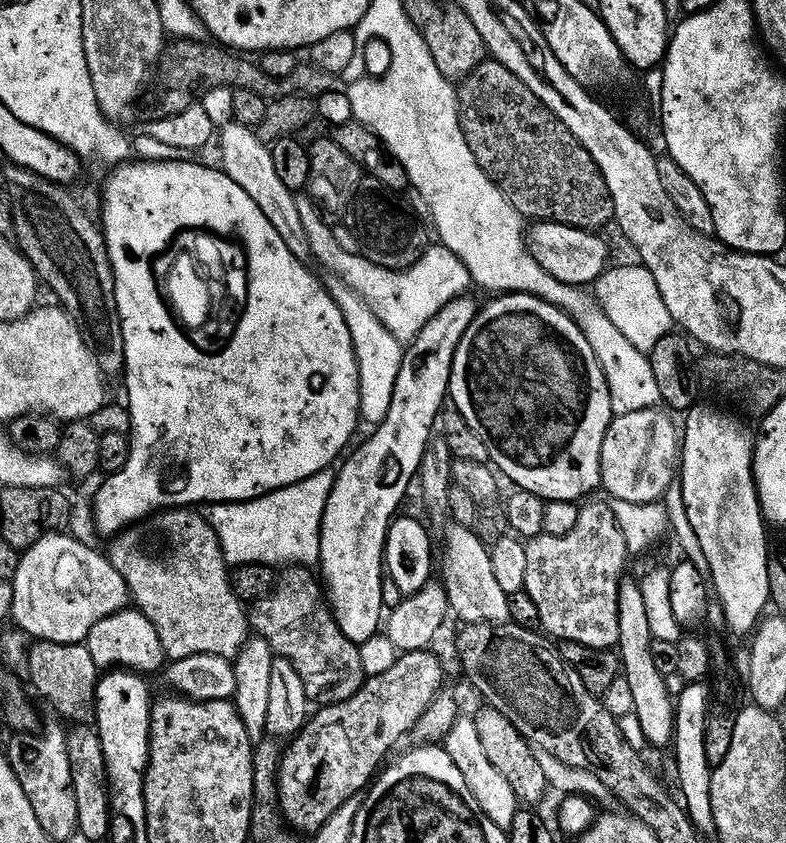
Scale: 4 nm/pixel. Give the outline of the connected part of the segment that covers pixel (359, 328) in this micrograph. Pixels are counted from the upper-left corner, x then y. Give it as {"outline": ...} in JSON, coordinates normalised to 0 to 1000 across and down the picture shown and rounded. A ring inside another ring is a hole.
{"outline":[[[417,325],[411,329],[410,337],[420,353],[425,353],[430,368],[435,368],[435,377],[450,406],[458,454],[458,496],[463,502],[461,512],[464,518],[471,518],[478,514],[491,491],[496,491],[496,477],[501,477],[501,458],[506,453],[506,439],[511,439],[517,413],[501,396],[496,396],[496,391],[491,391],[491,387],[486,387],[473,364],[449,342],[440,339],[435,330]]]}

